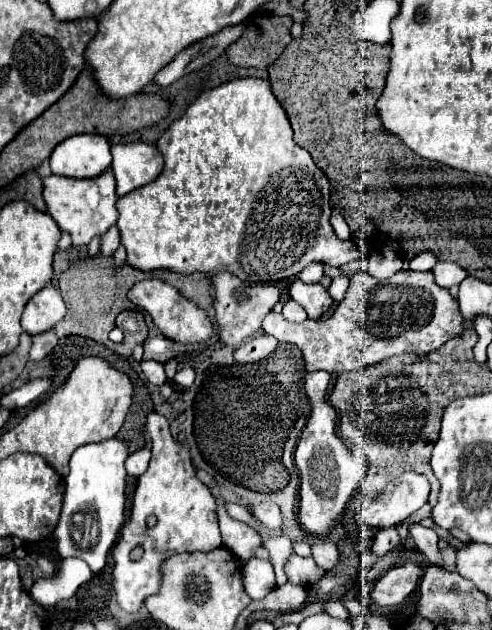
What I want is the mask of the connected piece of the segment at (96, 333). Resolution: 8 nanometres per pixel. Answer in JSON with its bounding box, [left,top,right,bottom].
[55,256,147,352]

